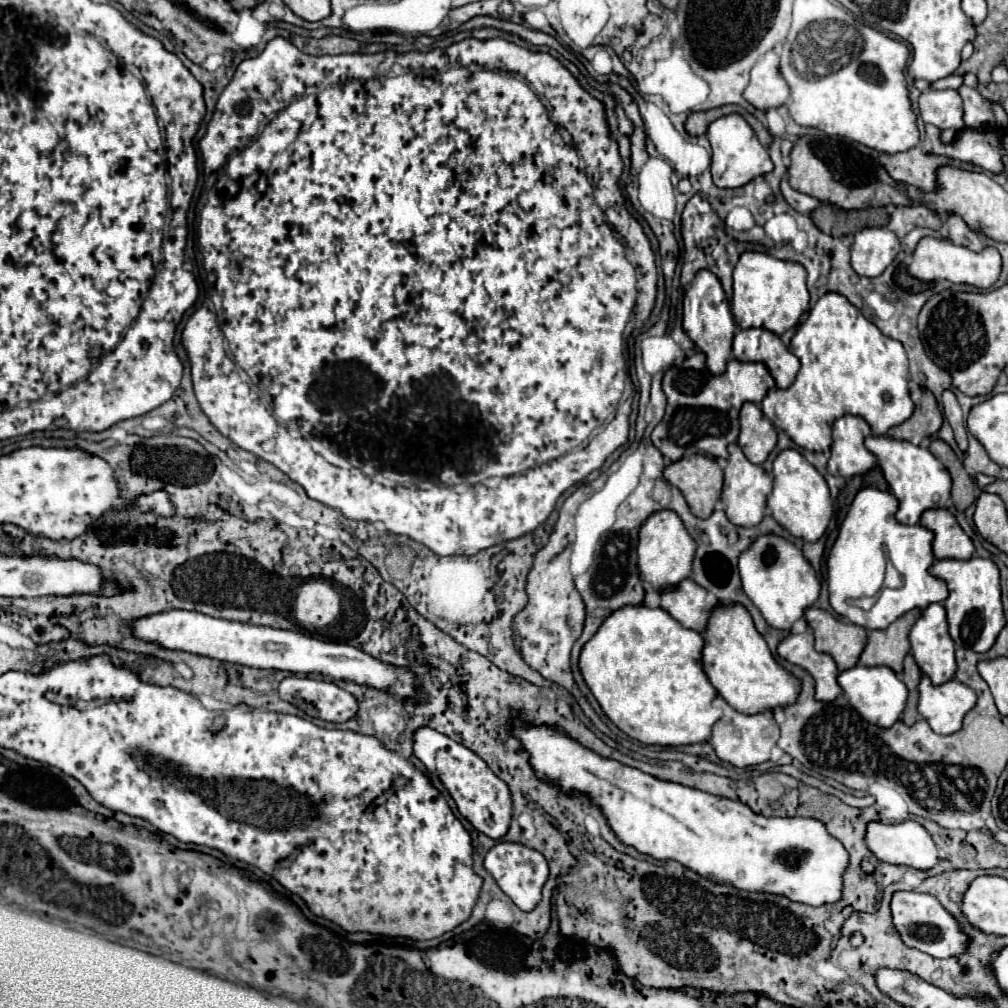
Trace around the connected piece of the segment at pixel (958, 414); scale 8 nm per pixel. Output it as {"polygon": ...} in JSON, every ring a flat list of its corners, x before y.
{"polygon":[[944,390,942,394,942,406,944,406,944,414,954,430,954,436,956,436,956,442,960,448,966,448,968,446,968,434,966,434,966,426,964,426,964,416,962,416,962,408,960,408,960,402,956,398,956,394,952,390]]}

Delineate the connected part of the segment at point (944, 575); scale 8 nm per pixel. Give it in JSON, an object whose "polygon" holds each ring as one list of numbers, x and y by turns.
{"polygon":[[972,556,970,560,936,560,930,572,948,584,948,598,944,608,948,614,950,636,956,648,972,648,974,652,986,652,996,642,1000,628,1004,628,1004,612,1000,598,1000,572,988,558]]}

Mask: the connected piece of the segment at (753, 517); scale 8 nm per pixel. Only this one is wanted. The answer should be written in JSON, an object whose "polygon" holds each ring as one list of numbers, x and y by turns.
{"polygon":[[730,444,728,446,730,458,728,458,728,466,724,470,724,488,722,488,722,502,726,506,726,516,728,520,732,520,732,524,740,524,740,526,756,526,760,524,760,520,764,518,766,512,766,498,772,492,772,478,766,474,766,470,758,464,752,464,742,448,738,444]]}

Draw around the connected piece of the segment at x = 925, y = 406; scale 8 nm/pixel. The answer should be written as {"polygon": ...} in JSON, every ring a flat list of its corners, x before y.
{"polygon":[[912,388,912,400,916,404,914,414,888,430,888,436,898,440,908,440,912,444,920,444,924,436,932,436,942,426,942,412,934,394,926,388]]}

